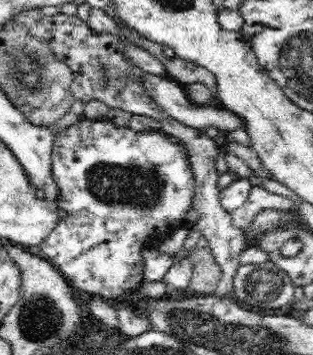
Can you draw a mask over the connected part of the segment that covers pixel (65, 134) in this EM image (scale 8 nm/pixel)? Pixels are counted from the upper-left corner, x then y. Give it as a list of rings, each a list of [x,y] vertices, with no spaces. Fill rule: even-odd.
[[[82,115],[77,122],[55,136],[54,145],[52,146],[51,168],[52,177],[59,189],[58,199],[55,201],[60,214],[58,223],[54,230],[50,232],[50,236],[41,244],[38,244],[40,256],[51,261],[51,264],[58,268],[72,287],[91,295],[91,298],[100,298],[109,303],[123,303],[125,300],[134,298],[137,290],[145,284],[144,259],[141,250],[153,246],[157,240],[169,238],[175,228],[184,226],[187,212],[189,212],[189,208],[192,208],[196,182],[188,151],[180,142],[177,142],[167,133],[151,130],[135,132],[129,126],[123,128],[115,126],[108,118],[93,120]]]

